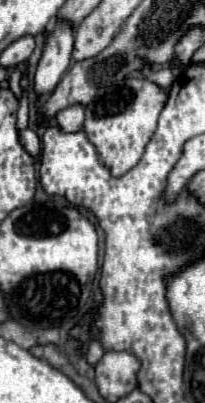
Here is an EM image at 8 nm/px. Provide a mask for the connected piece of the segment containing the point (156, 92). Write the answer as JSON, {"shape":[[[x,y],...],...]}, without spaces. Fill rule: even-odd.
{"shape":[[[126,78],[122,84],[110,88],[106,94],[98,96],[86,106],[84,132],[98,148],[102,162],[110,168],[112,176],[122,176],[140,162],[166,100],[168,92],[162,86],[146,78]]]}

